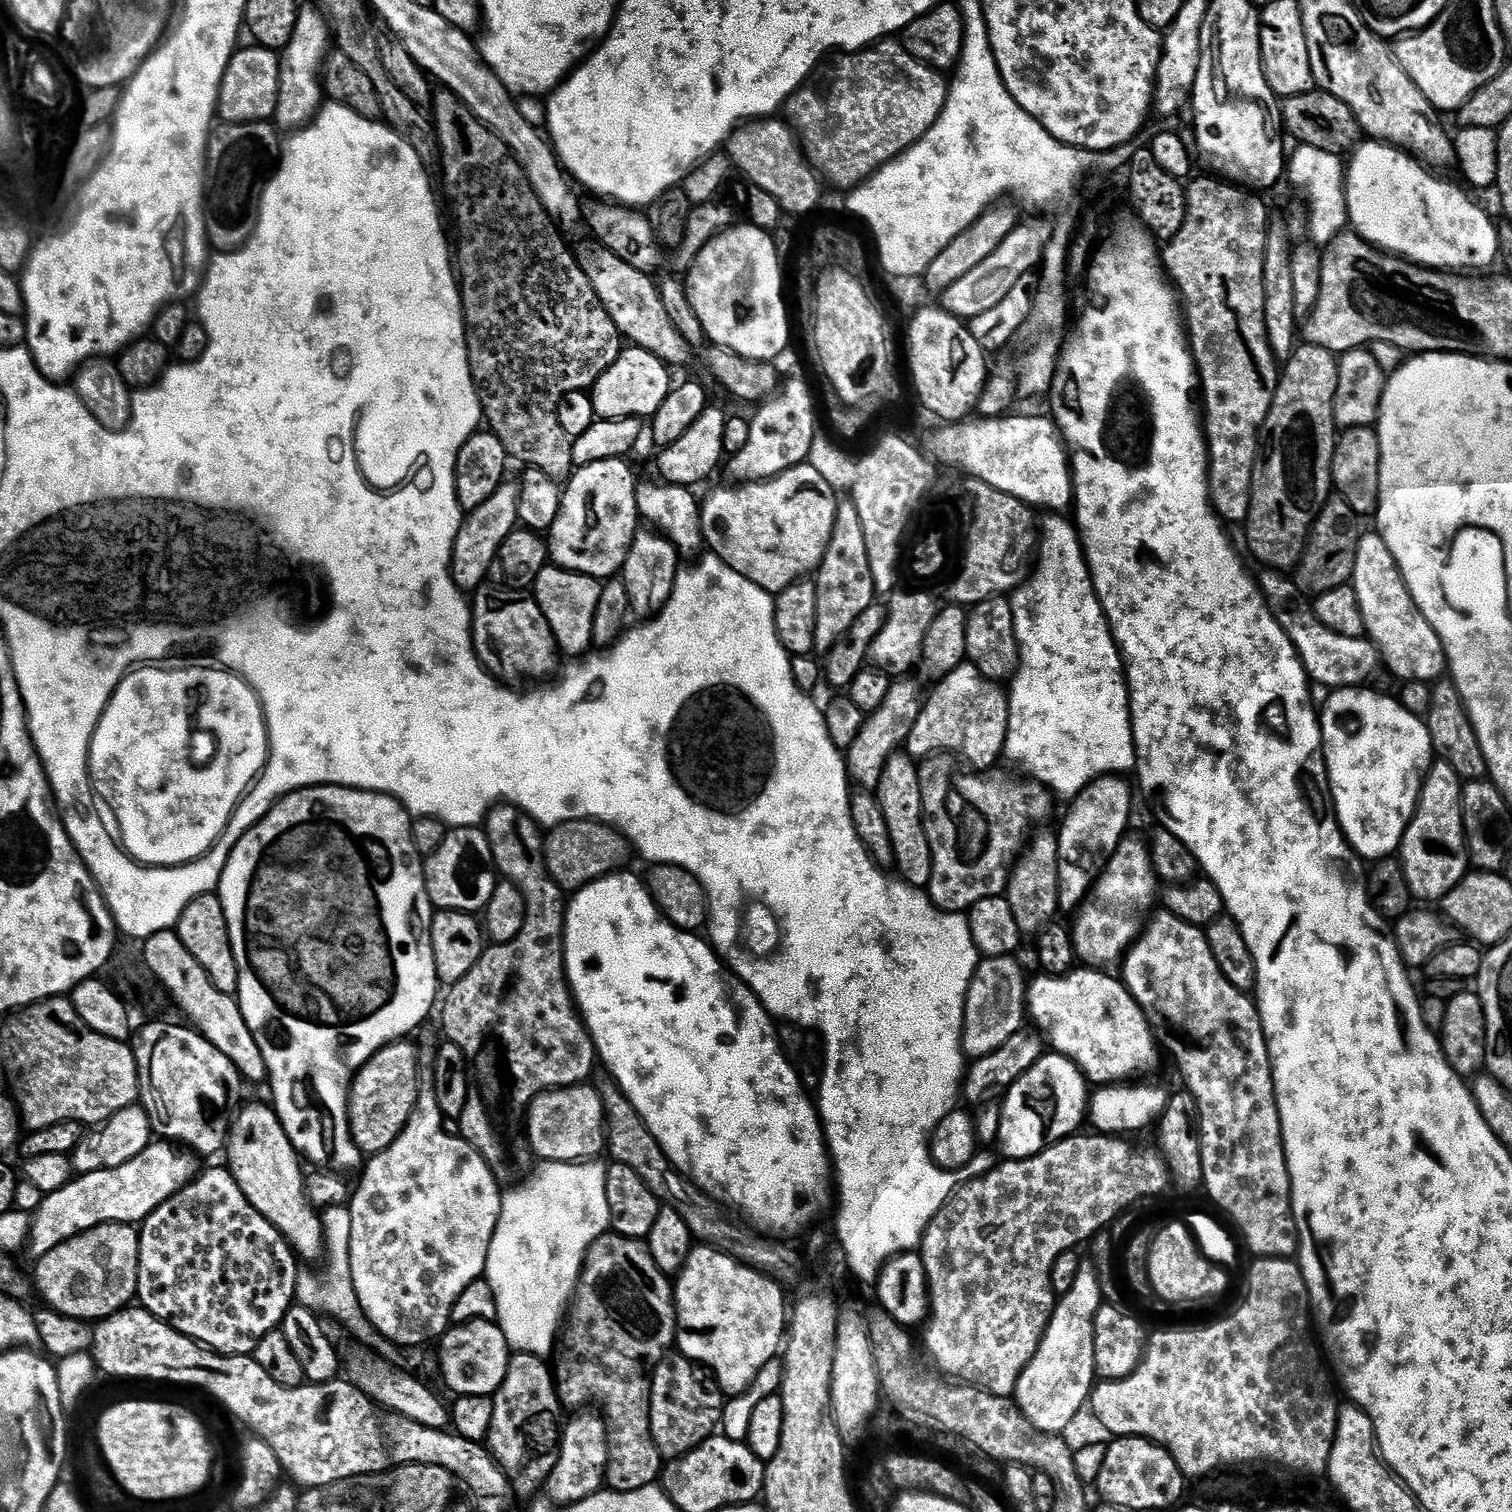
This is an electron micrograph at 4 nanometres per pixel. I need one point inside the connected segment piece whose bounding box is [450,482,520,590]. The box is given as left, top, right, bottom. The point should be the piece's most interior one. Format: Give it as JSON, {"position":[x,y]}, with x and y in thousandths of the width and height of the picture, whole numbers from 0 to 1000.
{"position":[317,355]}

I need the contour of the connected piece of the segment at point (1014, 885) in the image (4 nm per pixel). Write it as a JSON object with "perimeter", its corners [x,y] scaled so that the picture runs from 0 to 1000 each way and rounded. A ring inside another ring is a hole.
{"perimeter":[[[700,555],[685,556],[679,559],[679,563],[669,575],[669,580],[667,582],[665,595],[668,597],[668,602],[671,602],[671,610],[673,610],[673,615],[681,620],[685,620],[689,614],[699,608],[698,603],[701,599],[701,579],[700,578]]]}

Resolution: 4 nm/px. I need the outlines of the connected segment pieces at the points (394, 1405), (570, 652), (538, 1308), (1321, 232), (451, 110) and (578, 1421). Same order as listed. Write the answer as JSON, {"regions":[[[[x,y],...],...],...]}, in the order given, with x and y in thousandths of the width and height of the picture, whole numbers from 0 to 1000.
{"regions":[[[[233,888],[233,890],[226,894],[226,905],[229,912],[239,919],[245,925],[249,927],[252,931],[262,934],[265,937],[271,938],[279,943],[285,944],[296,945],[298,942],[298,931],[296,928],[293,929],[279,913],[277,909],[265,905],[263,902],[259,902],[257,899],[250,898],[245,892],[241,891],[237,888]]],[[[360,374],[353,382],[353,394],[358,406],[361,406],[361,411],[364,411],[364,417],[368,423],[368,428],[374,435],[384,434],[388,429],[392,428],[392,420],[393,419],[393,403],[396,403],[396,396],[398,396],[397,384],[388,381],[384,378],[378,378],[374,376]]],[[[394,766],[378,770],[360,769],[350,780],[345,780],[339,784],[342,786],[333,789],[332,800],[320,841],[327,853],[327,875],[330,876],[332,882],[335,882],[335,888],[339,895],[350,894],[358,898],[366,896],[369,880],[374,874],[384,841],[386,839],[386,832],[392,822],[404,813],[403,795],[401,795],[402,773],[397,769]]],[[[859,96],[851,108],[851,116],[860,124],[865,124],[866,154],[871,162],[877,163],[892,147],[890,108],[884,101],[872,99],[869,97]]],[[[291,57],[286,62],[284,69],[284,79],[288,83],[288,93],[291,95],[290,108],[294,110],[294,124],[296,126],[296,132],[299,134],[299,140],[302,142],[302,153],[304,155],[304,162],[301,162],[300,172],[304,174],[303,177],[303,198],[307,202],[307,226],[308,237],[311,239],[312,256],[317,264],[319,277],[322,282],[332,292],[339,305],[345,304],[345,308],[358,311],[358,313],[368,319],[375,318],[380,312],[378,306],[379,289],[369,282],[368,269],[369,266],[376,259],[391,257],[403,242],[410,236],[411,232],[411,223],[408,218],[403,208],[398,202],[390,184],[384,178],[384,173],[381,171],[379,165],[376,165],[374,159],[370,157],[371,151],[367,146],[362,143],[362,140],[356,133],[356,128],[351,124],[345,110],[339,103],[339,101],[321,83],[312,75],[311,72],[295,58]]],[[[384,935],[384,937],[378,940],[374,941],[372,944],[372,949],[370,950],[370,964],[366,970],[365,974],[362,976],[362,980],[361,982],[362,991],[366,995],[371,995],[375,996],[377,995],[382,995],[385,993],[388,989],[392,989],[392,987],[396,987],[400,983],[401,977],[402,976],[402,950],[401,948],[401,942],[396,936],[386,937],[389,935]]]]}

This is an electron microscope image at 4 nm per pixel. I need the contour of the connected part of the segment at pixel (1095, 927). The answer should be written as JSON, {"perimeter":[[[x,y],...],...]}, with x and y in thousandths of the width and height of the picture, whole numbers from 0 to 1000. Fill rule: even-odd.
{"perimeter":[[[744,552],[741,556],[741,559],[733,568],[733,572],[725,580],[722,590],[718,593],[711,604],[712,612],[708,612],[708,616],[712,632],[718,638],[740,638],[746,628],[754,621],[755,609],[763,603],[762,597],[764,595],[765,597],[766,580],[762,572],[760,559],[757,556],[756,558],[753,554],[749,552]]]}

